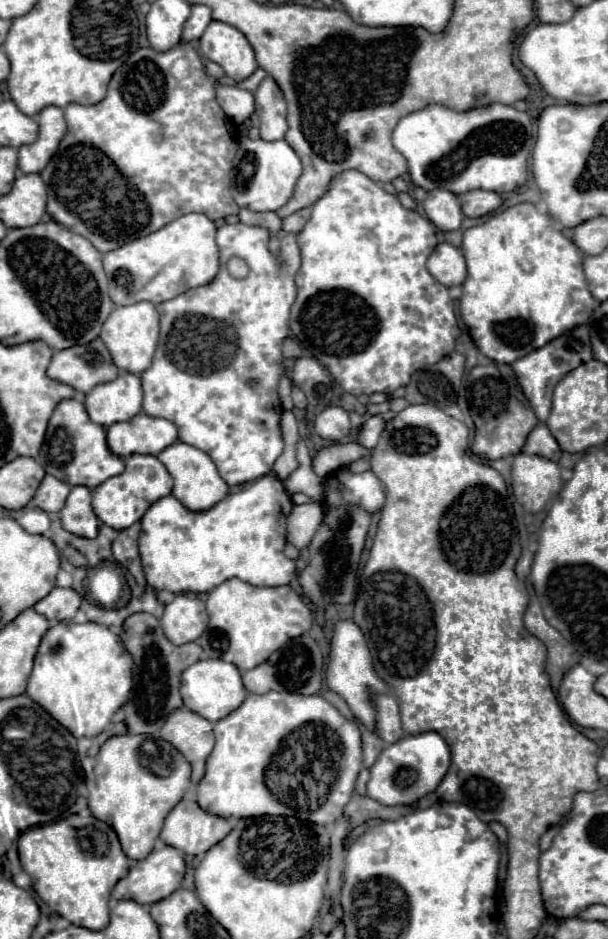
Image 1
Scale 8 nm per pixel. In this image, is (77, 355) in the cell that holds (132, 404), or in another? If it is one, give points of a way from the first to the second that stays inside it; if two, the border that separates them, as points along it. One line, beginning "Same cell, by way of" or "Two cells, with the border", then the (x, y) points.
Two cells, with the border (81, 396), (89, 394), (96, 386), (98, 386), (98, 384), (112, 382), (112, 380), (118, 378), (120, 372)

